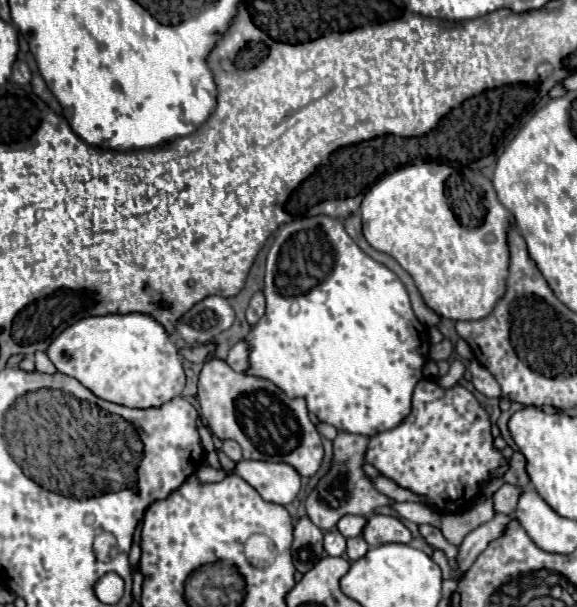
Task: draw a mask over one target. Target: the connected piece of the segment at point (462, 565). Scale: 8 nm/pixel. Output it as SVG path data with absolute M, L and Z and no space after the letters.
M495 514L493 520L481 524L481 526L475 528L473 532L469 532L469 534L465 536L465 540L461 542L461 546L459 546L459 552L457 552L457 558L455 558L455 570L457 570L459 574L467 572L469 566L477 560L477 556L485 550L485 546L487 546L493 538L497 538L497 536L503 534L503 530L505 530L505 526L507 526L507 522L509 522L511 518L513 518L513 516L507 516L507 514Z

